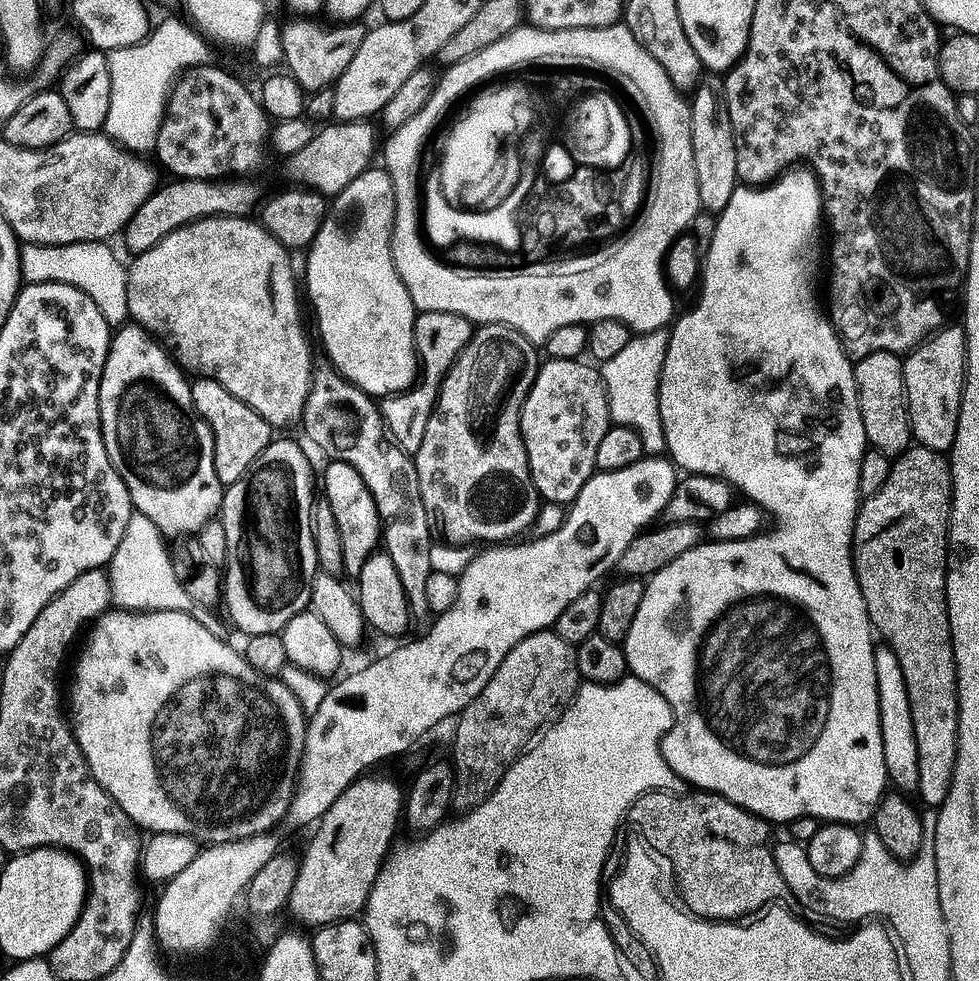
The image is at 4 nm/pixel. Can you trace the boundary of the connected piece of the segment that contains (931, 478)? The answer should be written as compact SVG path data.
M913 446L899 457L892 465L892 473L888 475L886 486L878 490L878 494L867 497L861 503L860 512L856 516L856 534L854 537L854 563L856 577L860 580L860 589L872 619L873 629L882 637L883 643L893 648L898 654L898 662L902 662L902 674L906 674L906 686L910 690L910 710L914 714L914 730L918 734L918 770L920 771L920 786L918 796L921 796L932 810L939 810L946 802L952 789L952 779L956 770L956 737L960 734L960 694L956 690L956 655L952 645L952 627L948 617L948 530L952 523L952 466L941 453L929 448Z

